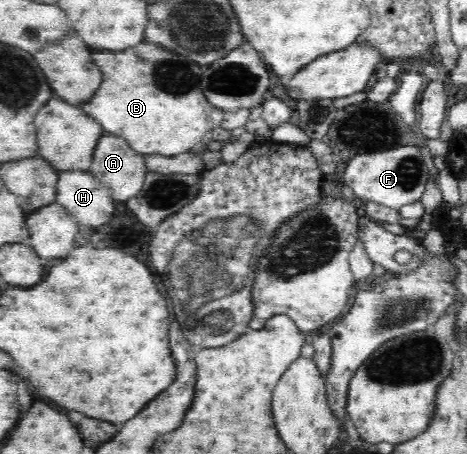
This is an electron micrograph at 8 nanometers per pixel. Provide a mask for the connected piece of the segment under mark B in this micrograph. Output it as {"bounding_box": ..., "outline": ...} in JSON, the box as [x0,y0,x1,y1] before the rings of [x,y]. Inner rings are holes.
{"bounding_box":[82,43,214,157],"outline":[[[140,43],[126,51],[100,51],[92,53],[94,63],[100,67],[104,79],[96,95],[82,104],[82,109],[90,117],[94,117],[103,131],[120,136],[129,146],[142,155],[159,155],[172,157],[180,153],[194,151],[209,136],[214,125],[211,113],[214,106],[207,100],[201,90],[199,81],[202,69],[182,54],[172,53],[168,49],[148,43]]]}

